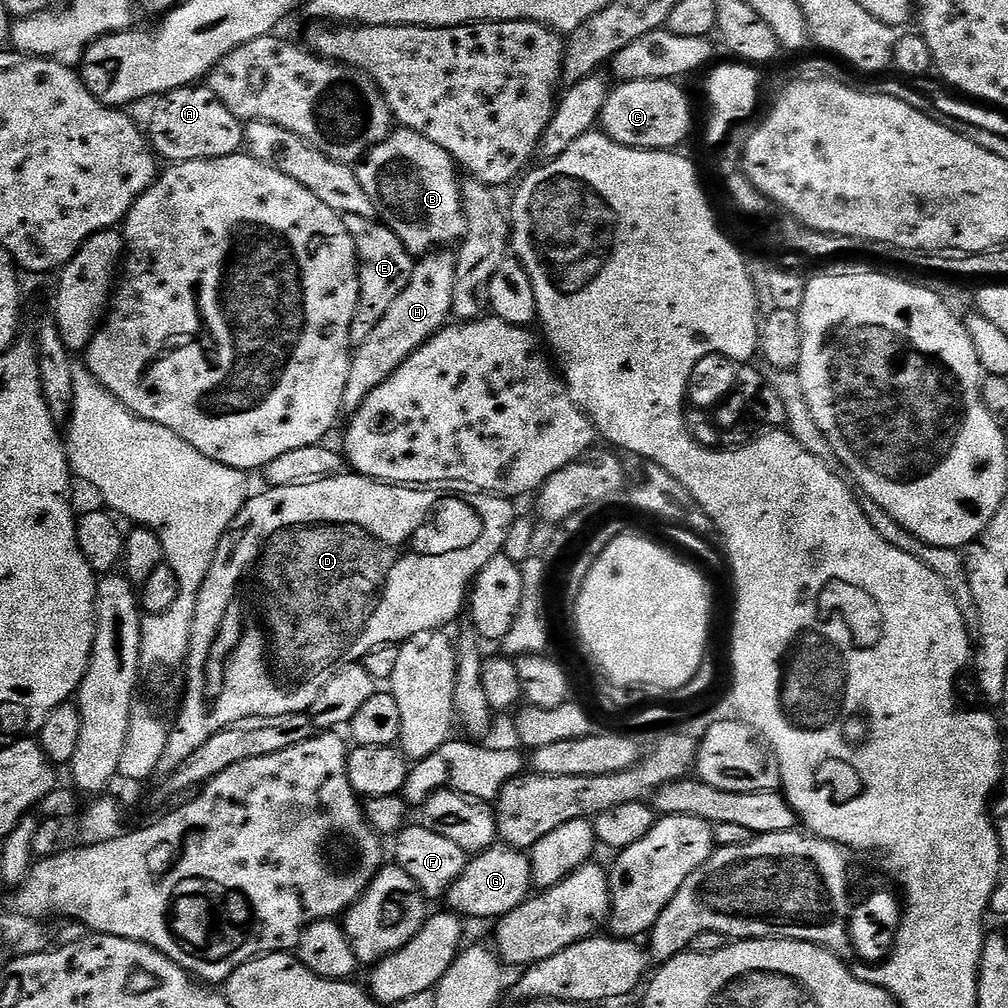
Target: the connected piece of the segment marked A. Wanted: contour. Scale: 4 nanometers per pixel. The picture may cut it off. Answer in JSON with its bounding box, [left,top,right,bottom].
[146,86,245,164]

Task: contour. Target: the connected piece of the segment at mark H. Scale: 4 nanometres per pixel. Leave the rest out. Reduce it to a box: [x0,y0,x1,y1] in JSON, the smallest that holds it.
[343,250,456,414]

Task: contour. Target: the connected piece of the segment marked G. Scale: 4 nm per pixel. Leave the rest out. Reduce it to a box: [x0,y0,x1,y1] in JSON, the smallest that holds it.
[447,842,533,922]

